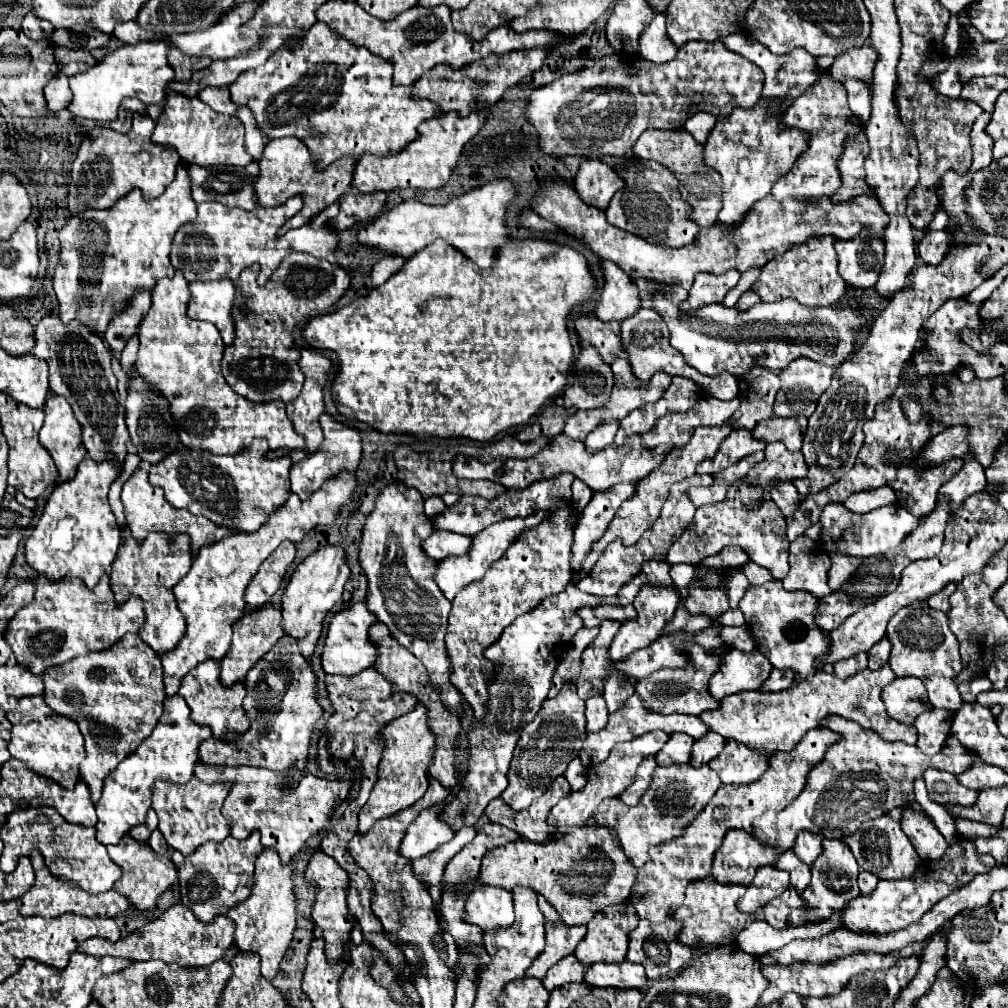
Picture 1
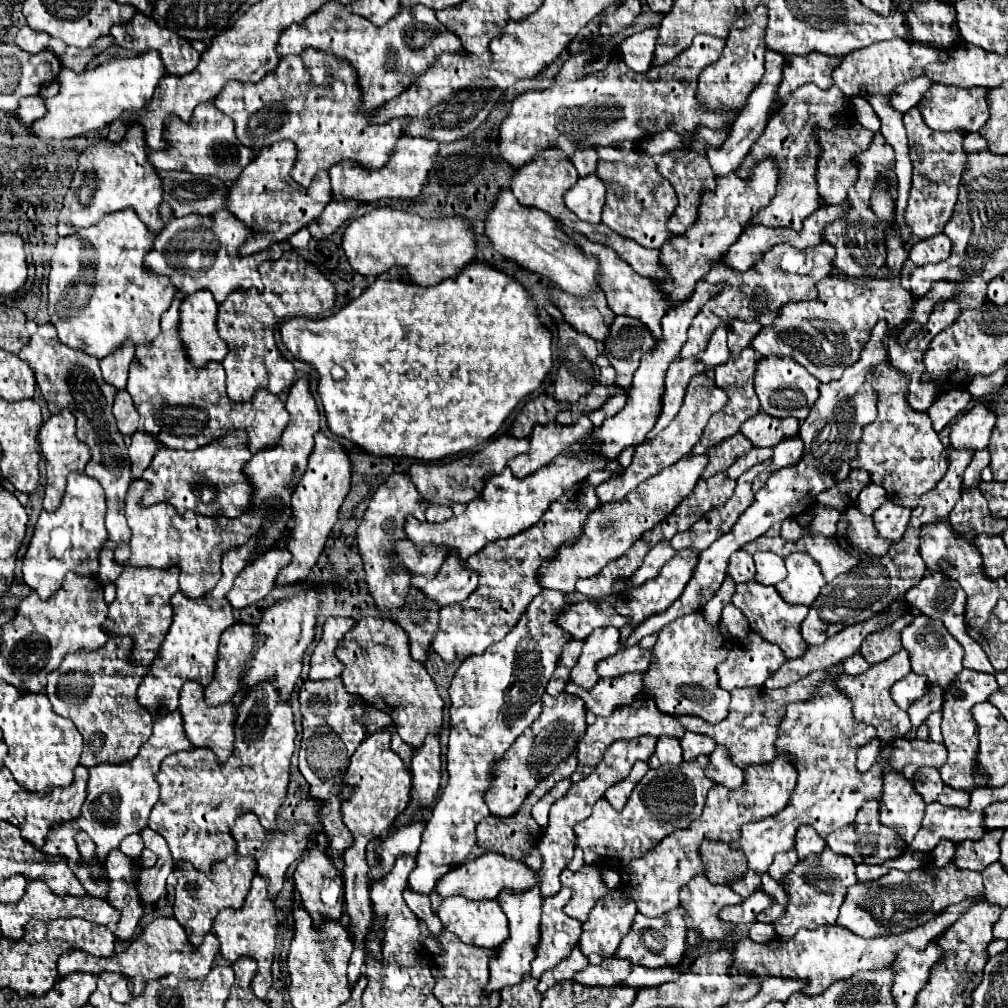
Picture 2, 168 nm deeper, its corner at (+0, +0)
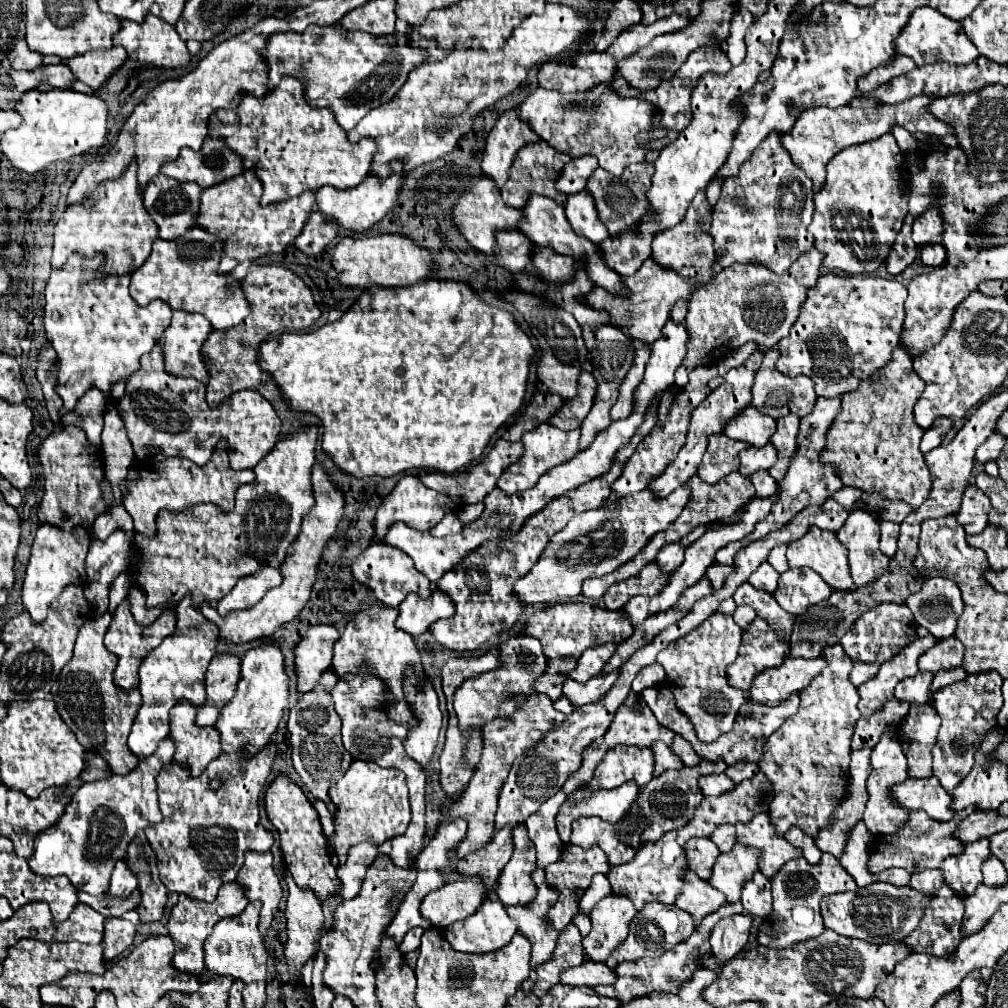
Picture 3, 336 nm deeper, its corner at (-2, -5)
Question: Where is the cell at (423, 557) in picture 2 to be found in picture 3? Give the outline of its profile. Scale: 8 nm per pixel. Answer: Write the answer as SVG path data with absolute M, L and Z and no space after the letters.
M372 542L372 544L364 550L364 554L360 554L360 556L352 562L350 570L352 570L354 580L360 582L360 584L364 584L364 586L368 586L368 588L374 592L374 596L376 596L382 604L386 604L386 606L398 606L408 592L414 592L418 598L428 598L428 596L432 594L430 582L424 578L424 574L420 574L420 572L414 568L414 562L408 558L408 554L404 554L404 552L398 550L398 548L386 546L386 544L382 544L382 542Z

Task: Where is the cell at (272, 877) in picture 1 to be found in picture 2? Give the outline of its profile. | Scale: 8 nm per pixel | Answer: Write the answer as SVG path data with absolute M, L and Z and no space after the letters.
M254 877L252 889L244 901L244 907L238 911L222 911L214 919L214 933L220 941L220 953L228 961L236 961L240 955L250 955L258 961L258 973L252 981L252 991L256 997L264 999L268 989L272 987L272 961L274 961L274 949L276 949L276 933L278 933L278 917L274 899L268 895L268 881L266 877Z

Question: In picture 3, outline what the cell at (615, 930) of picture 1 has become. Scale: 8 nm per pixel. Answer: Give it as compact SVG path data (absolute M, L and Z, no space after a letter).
M610 894L600 900L592 914L592 932L582 940L584 950L594 962L604 962L610 952L628 936L628 924L636 916L636 908L630 898Z

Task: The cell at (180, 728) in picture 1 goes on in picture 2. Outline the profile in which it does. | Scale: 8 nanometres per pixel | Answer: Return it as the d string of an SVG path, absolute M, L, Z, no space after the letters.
M174 709L174 713L166 713L164 717L158 717L154 721L154 729L150 739L146 741L146 745L142 745L140 753L126 763L120 765L98 765L94 769L90 769L90 783L88 783L88 797L86 803L82 807L80 817L58 823L50 829L50 833L46 835L46 843L42 847L44 853L48 855L64 855L70 863L70 867L74 869L76 877L82 881L84 889L88 891L88 895L94 897L106 897L108 893L108 883L106 883L106 873L98 873L100 877L104 877L102 883L94 883L90 879L90 871L80 867L80 857L78 857L78 849L76 849L76 841L74 835L78 829L84 829L92 841L96 843L96 861L92 861L92 865L102 865L106 861L106 855L116 849L120 845L120 841L136 831L142 831L148 825L148 817L152 807L158 801L158 785L154 781L154 775L160 769L160 763L178 751L190 751L194 745L190 745L186 731L182 731L182 715L178 713L178 709Z

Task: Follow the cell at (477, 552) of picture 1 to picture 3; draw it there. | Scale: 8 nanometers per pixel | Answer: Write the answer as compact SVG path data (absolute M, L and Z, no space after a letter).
M436 590L430 600L418 600L416 594L408 594L398 610L400 616L396 620L396 628L404 630L410 636L420 636L430 628L432 622L450 618L454 614L454 604L446 594L440 594Z

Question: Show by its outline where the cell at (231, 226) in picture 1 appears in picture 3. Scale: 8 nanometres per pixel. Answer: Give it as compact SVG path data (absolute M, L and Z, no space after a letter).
M190 228L186 234L174 240L156 240L152 254L132 274L130 294L138 306L146 306L152 298L168 302L172 310L184 310L188 314L202 314L208 318L214 330L226 330L238 326L248 316L248 302L242 296L242 286L228 274L218 274L222 256L222 244L202 228Z

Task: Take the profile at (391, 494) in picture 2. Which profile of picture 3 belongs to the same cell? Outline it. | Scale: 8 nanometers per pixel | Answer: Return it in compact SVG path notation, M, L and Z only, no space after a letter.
M404 476L400 478L398 486L392 490L392 494L382 502L382 506L378 508L376 512L376 522L374 522L374 530L376 530L376 536L382 538L388 528L394 524L394 522L406 522L408 526L412 528L418 528L418 530L430 530L432 526L436 526L446 512L450 512L450 508L446 506L450 504L450 498L444 494L444 492L436 492L436 490L430 490L426 488L418 476Z

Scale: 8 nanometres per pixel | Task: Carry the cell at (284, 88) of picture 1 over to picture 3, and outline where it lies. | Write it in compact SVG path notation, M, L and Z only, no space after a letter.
M296 78L280 80L278 88L264 98L244 96L240 106L212 114L206 138L220 138L242 158L244 170L256 170L264 186L262 206L284 202L306 190L332 186L348 190L358 186L370 170L376 144L368 138L358 144L346 140L328 108L314 110L304 98L304 86Z

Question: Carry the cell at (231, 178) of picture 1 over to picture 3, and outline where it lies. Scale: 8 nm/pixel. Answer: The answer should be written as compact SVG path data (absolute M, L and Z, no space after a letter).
M158 174L152 182L148 182L148 186L144 188L144 208L148 210L148 214L152 216L152 220L158 226L158 238L172 240L176 236L182 236L194 224L200 192L202 192L200 186L196 186L192 182L180 184L172 178L166 178L164 174Z

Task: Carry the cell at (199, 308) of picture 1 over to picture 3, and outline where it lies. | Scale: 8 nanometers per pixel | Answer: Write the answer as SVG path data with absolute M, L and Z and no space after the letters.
M180 310L172 312L170 326L164 330L164 334L156 340L162 346L164 352L164 368L168 368L168 374L172 376L190 376L198 382L208 382L208 368L202 356L202 344L204 338L212 332L212 326L208 326L208 320L200 314L184 314Z

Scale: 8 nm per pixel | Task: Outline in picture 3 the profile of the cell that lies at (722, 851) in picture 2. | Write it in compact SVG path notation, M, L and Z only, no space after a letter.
M692 838L684 844L684 850L686 850L686 862L688 862L688 868L692 872L696 872L702 880L708 880L710 874L712 874L712 866L718 858L718 848L714 846L712 840L698 840L698 838Z

